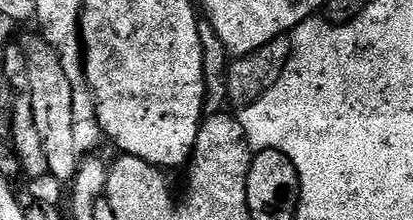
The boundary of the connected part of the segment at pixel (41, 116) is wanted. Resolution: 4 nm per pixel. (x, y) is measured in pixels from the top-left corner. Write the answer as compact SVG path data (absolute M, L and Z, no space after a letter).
M42 34L27 35L21 40L25 53L25 61L29 65L29 89L33 97L33 119L37 121L37 133L41 137L41 145L45 148L47 175L60 179L63 185L70 184L79 171L81 156L73 145L73 89L69 89L69 80L65 77L65 69L61 69L61 57L44 41Z

